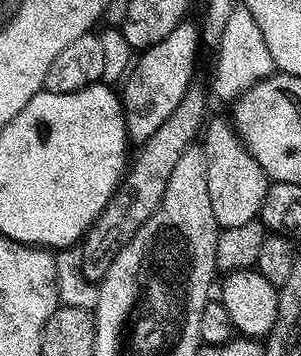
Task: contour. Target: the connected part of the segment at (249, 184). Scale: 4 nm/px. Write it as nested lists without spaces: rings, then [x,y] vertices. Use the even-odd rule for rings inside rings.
[[[221,116],[212,120],[213,117],[203,128],[203,147],[207,154],[207,191],[211,194],[211,210],[215,210],[215,218],[221,228],[243,226],[243,222],[251,222],[260,217],[263,198],[267,194],[271,181],[241,141],[241,135],[237,132],[234,121],[229,118],[224,120]]]

